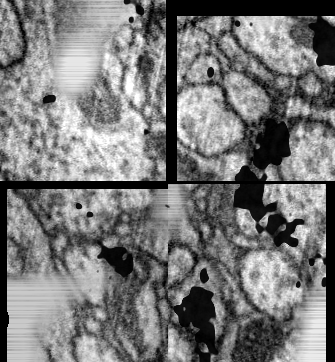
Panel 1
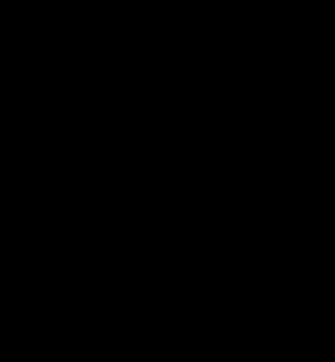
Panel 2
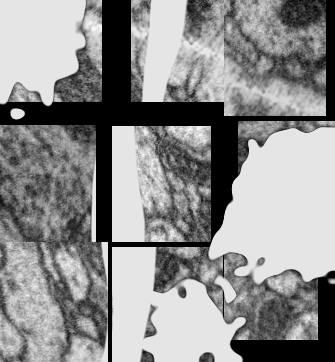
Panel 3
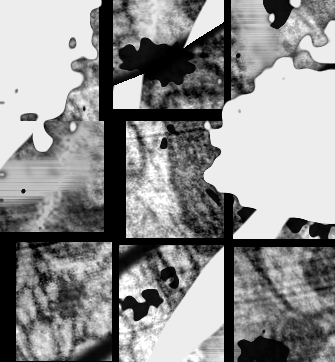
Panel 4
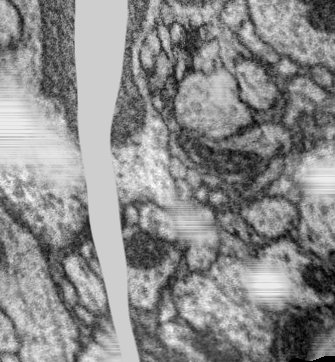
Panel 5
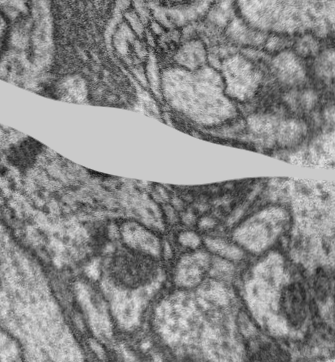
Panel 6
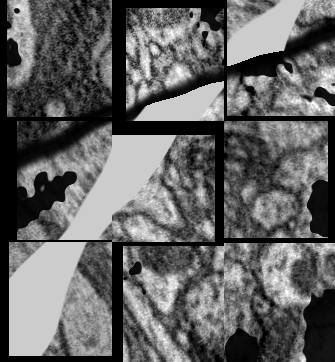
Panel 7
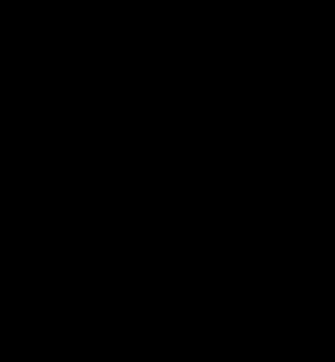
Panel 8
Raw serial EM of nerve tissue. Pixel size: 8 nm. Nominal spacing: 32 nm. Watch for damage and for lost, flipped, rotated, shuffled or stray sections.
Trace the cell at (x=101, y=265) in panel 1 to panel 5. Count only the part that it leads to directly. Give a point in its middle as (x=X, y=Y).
(x=91, y=291)

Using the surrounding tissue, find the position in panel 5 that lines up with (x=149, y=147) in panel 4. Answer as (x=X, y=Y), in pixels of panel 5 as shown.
(x=28, y=25)

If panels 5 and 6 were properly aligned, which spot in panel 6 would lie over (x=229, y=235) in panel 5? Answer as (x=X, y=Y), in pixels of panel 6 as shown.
(x=218, y=258)

